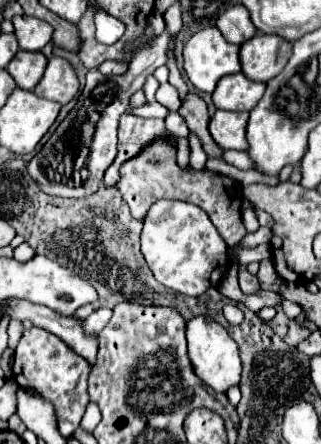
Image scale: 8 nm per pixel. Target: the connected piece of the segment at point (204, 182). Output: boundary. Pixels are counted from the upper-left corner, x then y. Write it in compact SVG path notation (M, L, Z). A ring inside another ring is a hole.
M158 140L152 146L148 146L142 154L138 154L134 160L128 160L122 168L120 168L122 180L116 184L122 192L122 198L126 200L126 204L130 206L130 212L134 218L142 220L142 216L146 216L150 204L154 204L156 200L168 198L168 200L182 200L182 202L192 202L200 208L204 208L204 212L210 216L210 220L214 222L214 226L218 228L220 236L224 238L224 242L232 248L238 240L242 240L246 236L246 228L242 224L242 216L240 216L240 206L242 206L242 186L234 180L230 180L228 176L204 170L180 170L176 164L176 150L174 144L170 140Z

